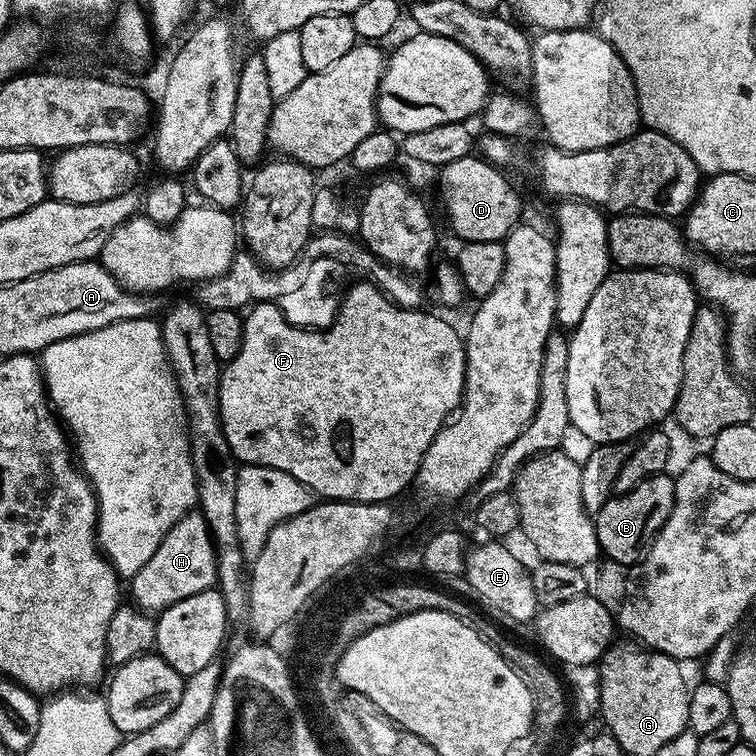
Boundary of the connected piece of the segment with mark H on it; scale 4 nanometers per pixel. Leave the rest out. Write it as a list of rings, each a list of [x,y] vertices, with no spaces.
[[[199,511],[187,512],[168,531],[166,538],[154,550],[154,558],[142,566],[138,574],[130,577],[132,584],[131,603],[149,614],[165,612],[170,606],[182,602],[182,598],[194,598],[202,590],[216,588],[216,541]]]

